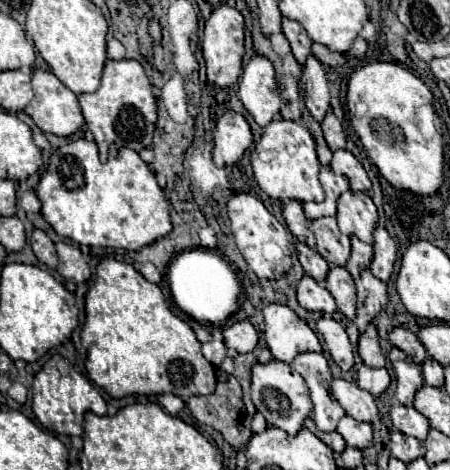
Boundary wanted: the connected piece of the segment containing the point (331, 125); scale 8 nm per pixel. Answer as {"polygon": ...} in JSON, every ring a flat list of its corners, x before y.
{"polygon":[[326,112,326,118,322,120,322,130,324,130,324,138,330,146,330,150,338,150,346,146,346,134,342,130,342,124,338,122,338,118,334,116,334,112]]}

